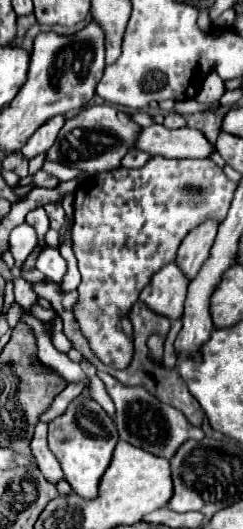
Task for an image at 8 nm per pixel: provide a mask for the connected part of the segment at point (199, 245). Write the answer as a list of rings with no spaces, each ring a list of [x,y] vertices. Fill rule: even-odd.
[[[205,220],[201,228],[193,228],[193,232],[189,232],[189,236],[185,236],[185,240],[181,242],[175,262],[189,280],[201,270],[205,258],[209,256],[209,250],[217,236],[217,228],[219,224],[215,220]]]

